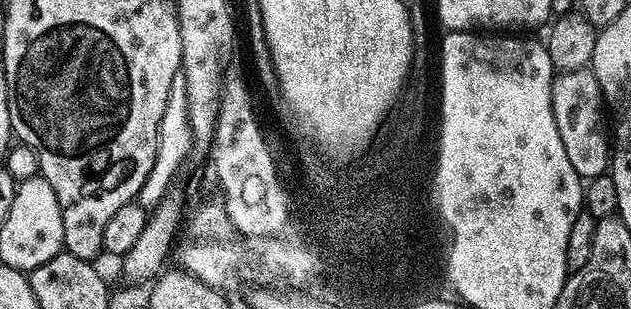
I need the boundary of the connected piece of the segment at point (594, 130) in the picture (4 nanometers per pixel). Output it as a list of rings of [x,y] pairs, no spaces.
[[[590,67],[573,69],[554,77],[551,85],[551,109],[557,122],[557,134],[561,134],[561,146],[573,162],[573,170],[581,178],[601,176],[608,171],[609,161],[613,155],[609,147],[609,132],[603,129],[605,120],[605,101],[603,91],[599,89],[597,78]]]

